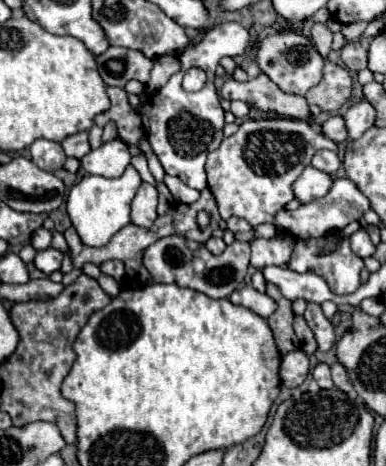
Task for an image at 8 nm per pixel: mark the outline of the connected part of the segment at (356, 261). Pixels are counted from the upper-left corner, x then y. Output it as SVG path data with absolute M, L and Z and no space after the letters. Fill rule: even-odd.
M351 222L349 226L345 226L343 230L339 230L335 234L327 234L321 238L309 238L309 240L297 240L295 250L291 254L291 260L289 260L289 268L295 272L317 272L317 274L321 274L329 282L329 288L333 290L333 294L355 292L361 284L361 270L365 268L363 258L353 254L353 250L349 248L349 238L357 228L359 228L359 222ZM331 242L337 242L335 250L323 252L323 246L331 244Z

